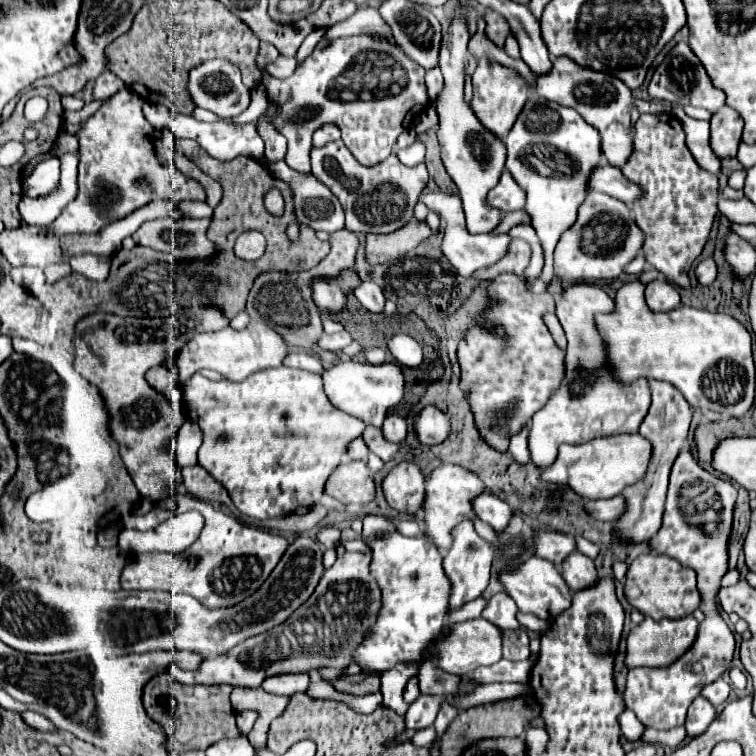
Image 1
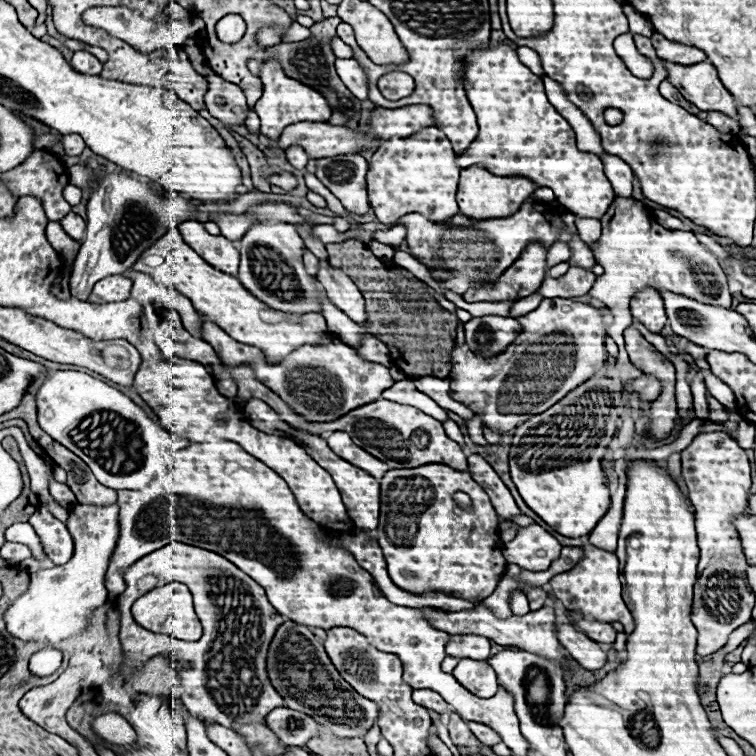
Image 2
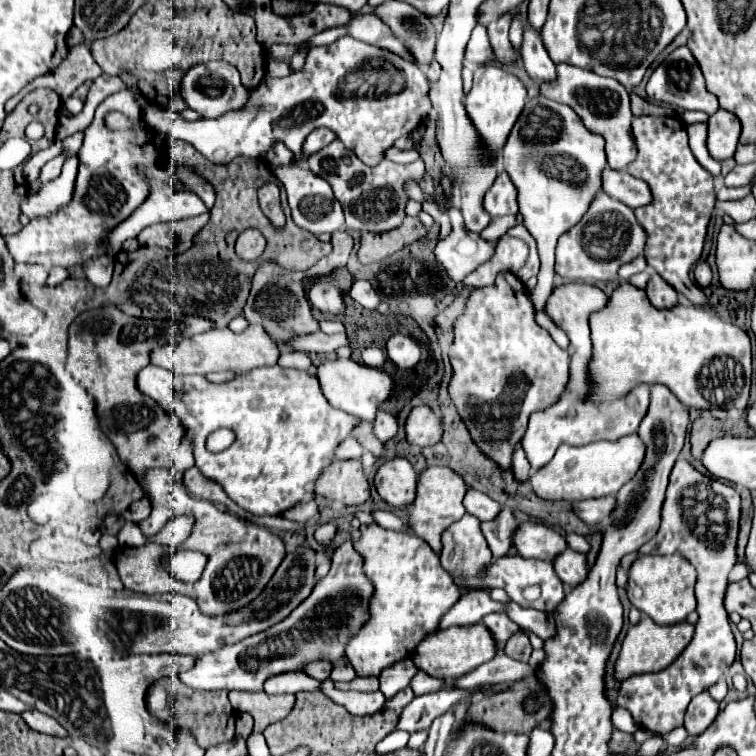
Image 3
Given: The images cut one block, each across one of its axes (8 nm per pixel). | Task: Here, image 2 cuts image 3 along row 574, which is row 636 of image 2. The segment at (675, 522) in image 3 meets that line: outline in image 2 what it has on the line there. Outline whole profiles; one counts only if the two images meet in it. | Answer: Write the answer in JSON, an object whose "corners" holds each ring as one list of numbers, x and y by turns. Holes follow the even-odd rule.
{"corners":[[702,432,692,444,680,452,682,454,682,476,686,480,690,500,696,508,696,532,698,532,698,580,694,586,694,604,692,604,692,622,698,630,698,656,708,656,720,650,730,632,748,622,754,608,754,592,746,584,746,558,740,548,740,538,732,528,736,516,746,514,748,488,750,488,750,464,744,450,724,432],[716,594,714,604,724,606,724,600,734,608,730,618,714,616,706,604,706,596]]}

